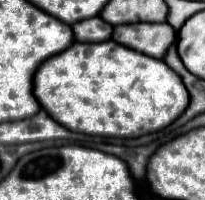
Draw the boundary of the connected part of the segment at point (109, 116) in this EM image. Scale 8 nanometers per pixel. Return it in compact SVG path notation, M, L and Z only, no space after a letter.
M114 41L74 43L34 73L34 97L70 131L102 137L140 137L170 125L188 105L182 79L164 63Z

